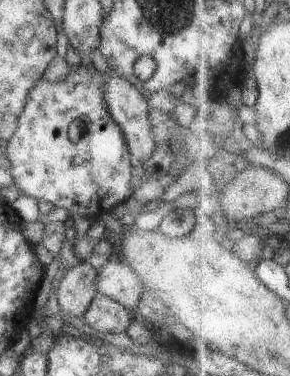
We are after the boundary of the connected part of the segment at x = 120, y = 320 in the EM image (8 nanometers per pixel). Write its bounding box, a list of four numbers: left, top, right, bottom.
[81,293,133,334]

